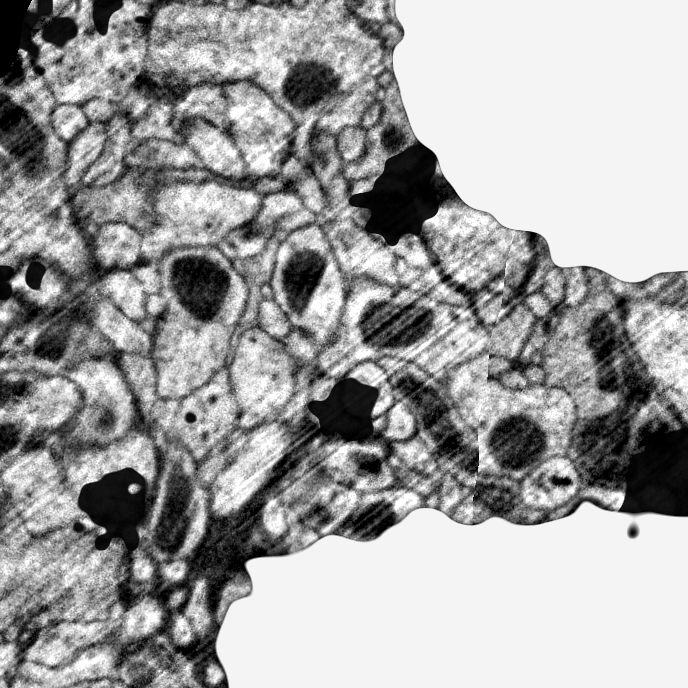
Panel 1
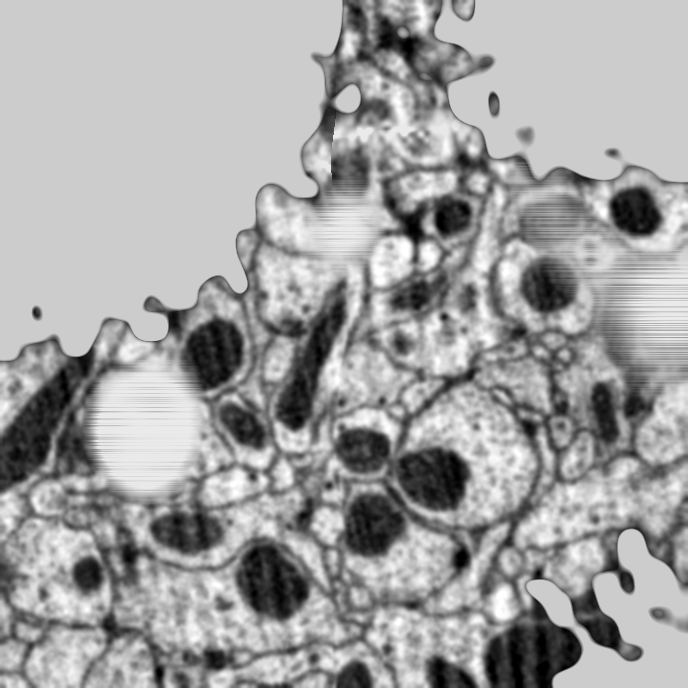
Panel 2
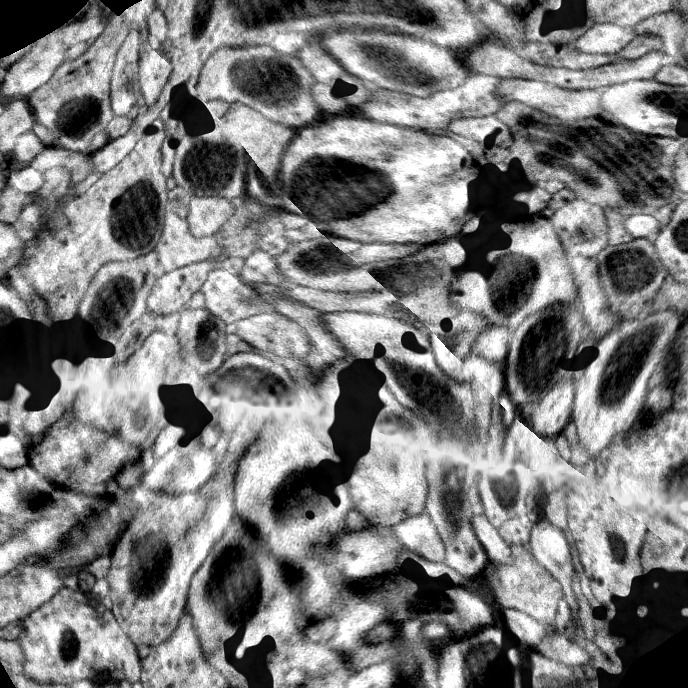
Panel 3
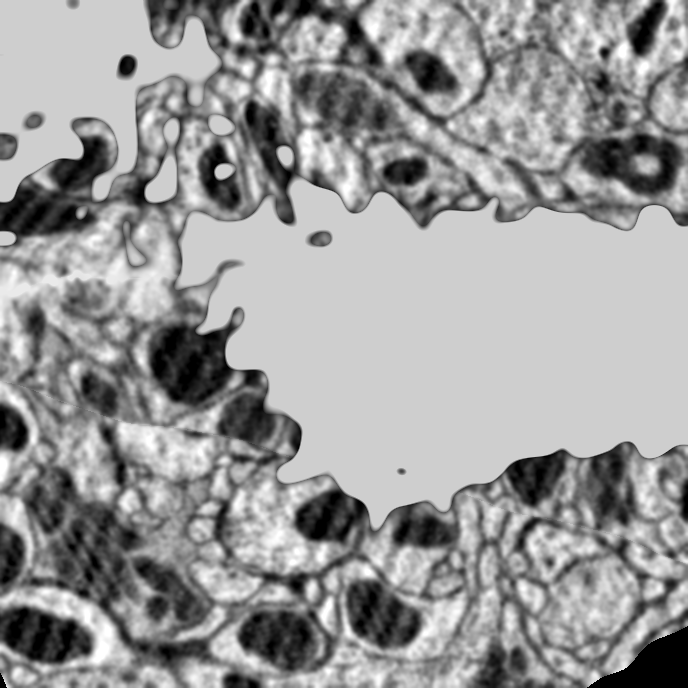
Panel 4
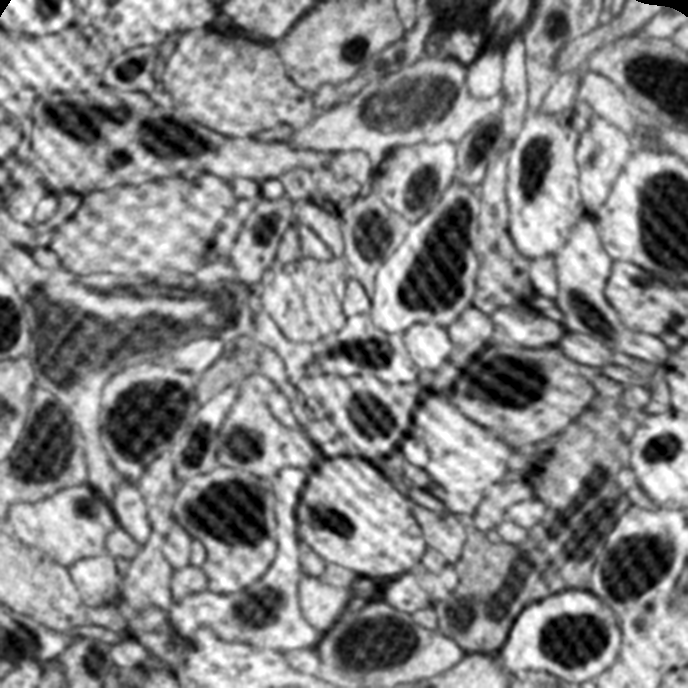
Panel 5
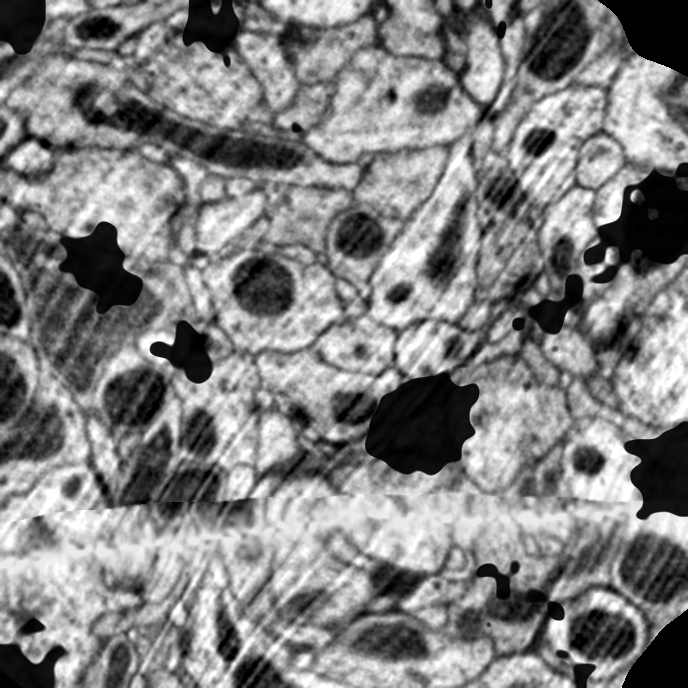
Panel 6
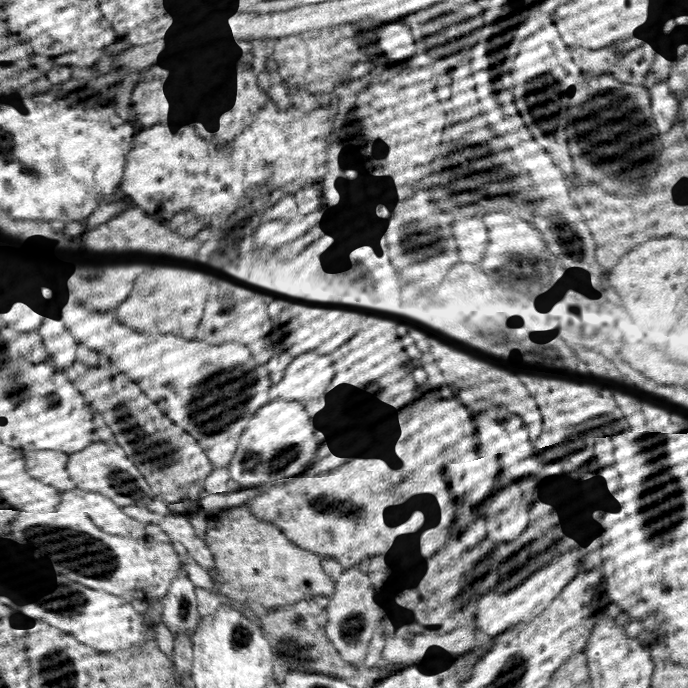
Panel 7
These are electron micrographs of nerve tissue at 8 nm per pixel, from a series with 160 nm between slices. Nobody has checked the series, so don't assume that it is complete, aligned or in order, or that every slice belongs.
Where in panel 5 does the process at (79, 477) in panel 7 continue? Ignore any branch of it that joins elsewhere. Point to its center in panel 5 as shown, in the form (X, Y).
(582, 267)

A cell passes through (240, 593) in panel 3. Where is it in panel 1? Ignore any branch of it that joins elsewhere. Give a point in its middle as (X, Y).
(109, 411)

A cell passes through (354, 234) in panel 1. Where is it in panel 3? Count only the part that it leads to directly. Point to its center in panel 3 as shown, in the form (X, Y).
(408, 289)

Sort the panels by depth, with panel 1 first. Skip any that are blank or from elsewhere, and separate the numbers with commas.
1, 2, 3, 4, 5, 6, 7

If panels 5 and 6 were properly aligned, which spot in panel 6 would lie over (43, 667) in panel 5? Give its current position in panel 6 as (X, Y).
(70, 635)

